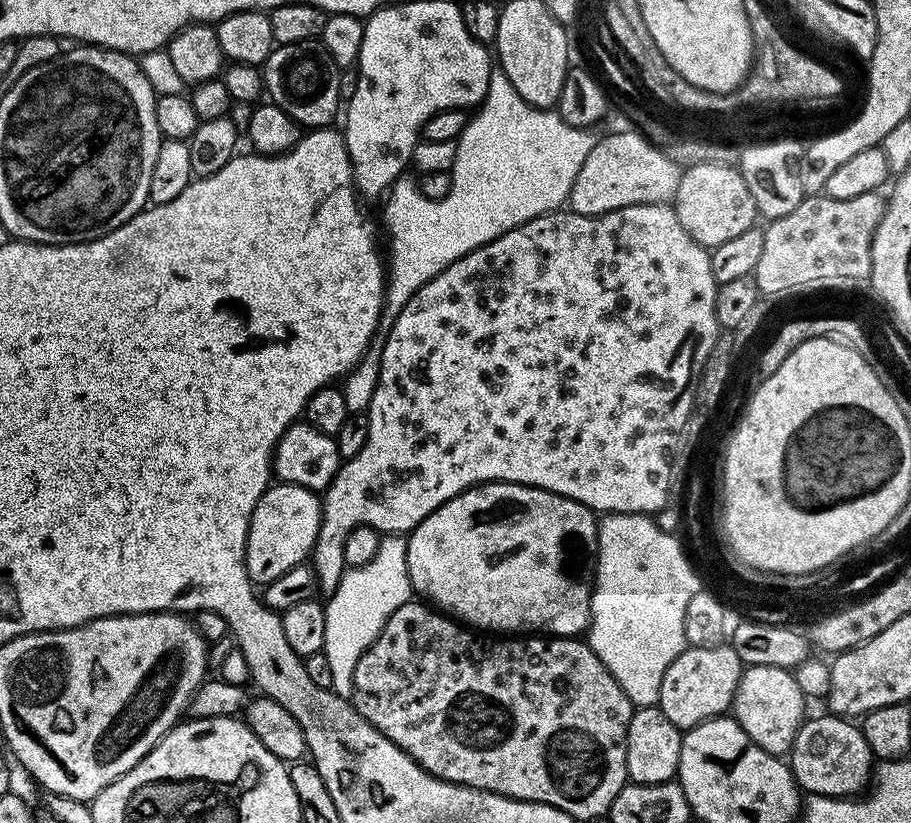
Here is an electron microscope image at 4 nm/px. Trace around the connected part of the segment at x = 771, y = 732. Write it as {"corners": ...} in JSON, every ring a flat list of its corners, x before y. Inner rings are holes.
{"corners":[[778,666,745,667,740,674,738,690,732,699,731,715,750,734,762,750,784,758,789,755,795,736,805,722,804,713,806,698,798,690,795,675,789,669]]}

